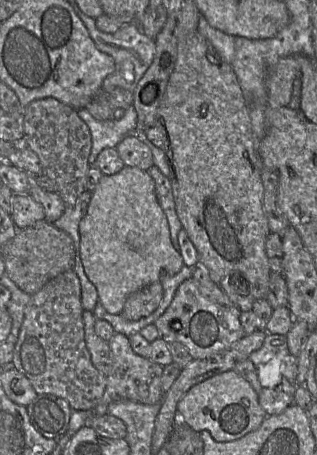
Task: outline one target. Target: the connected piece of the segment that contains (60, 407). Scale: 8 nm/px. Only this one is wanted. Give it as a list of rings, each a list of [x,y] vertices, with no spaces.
[[[37,394],[26,409],[34,427],[47,438],[60,438],[68,431],[72,408],[67,400],[53,394]]]

